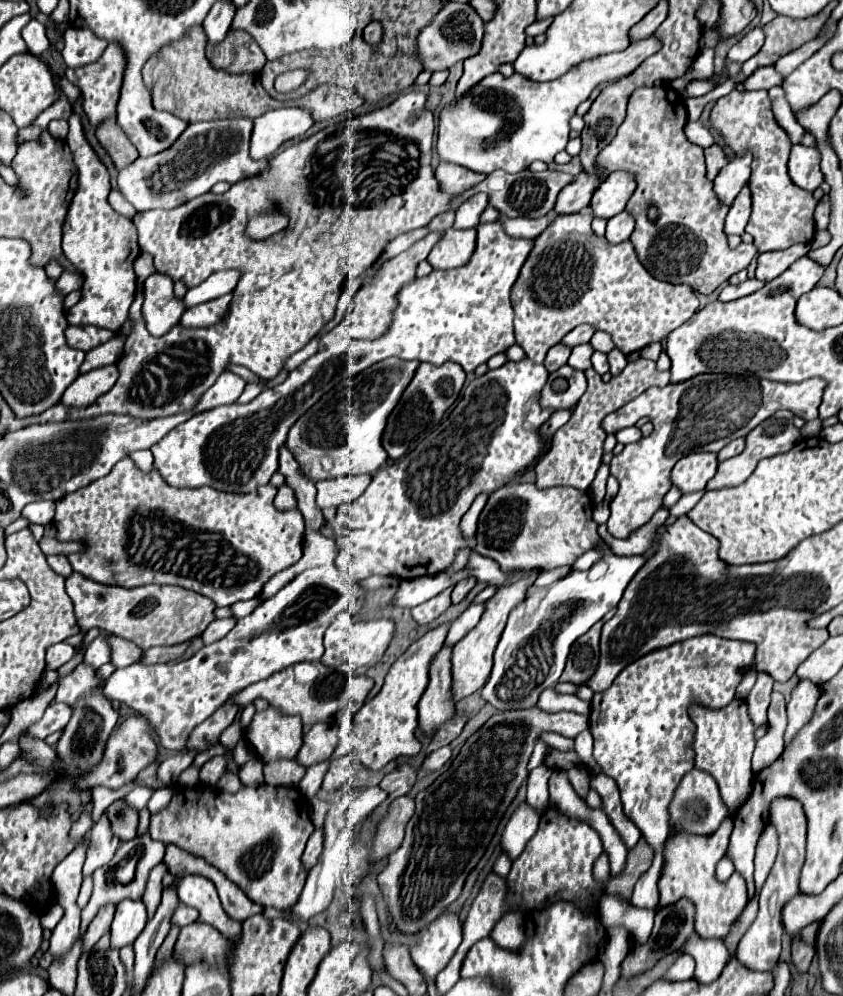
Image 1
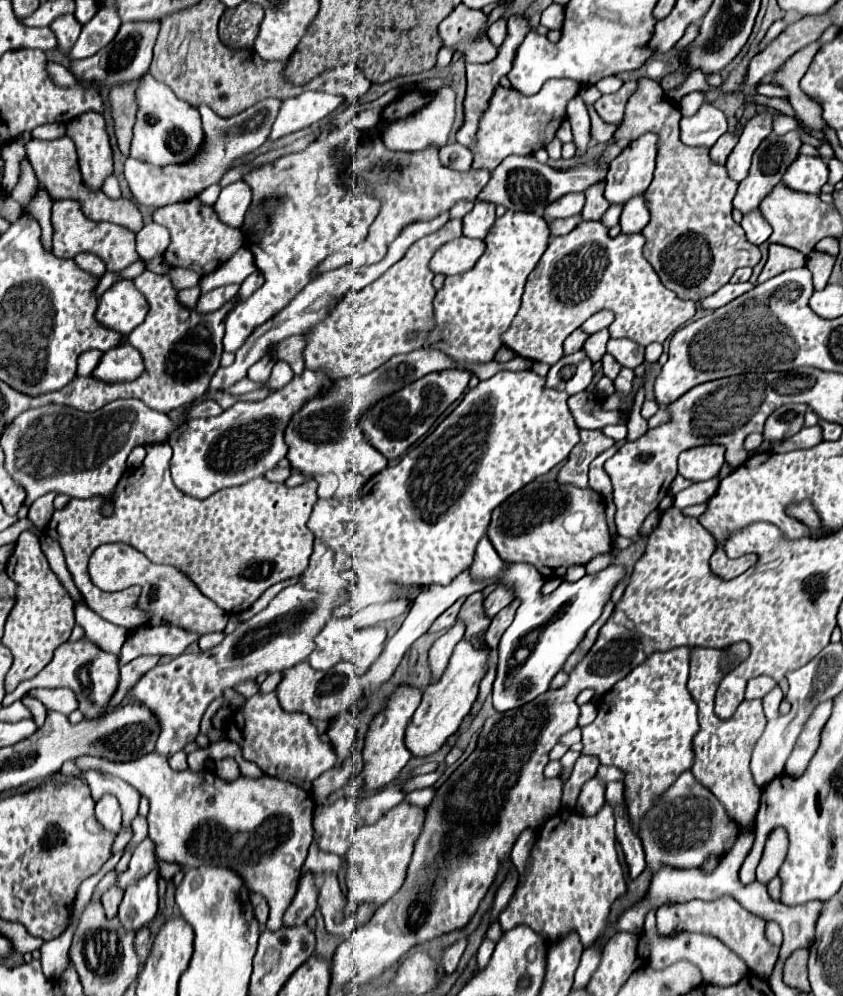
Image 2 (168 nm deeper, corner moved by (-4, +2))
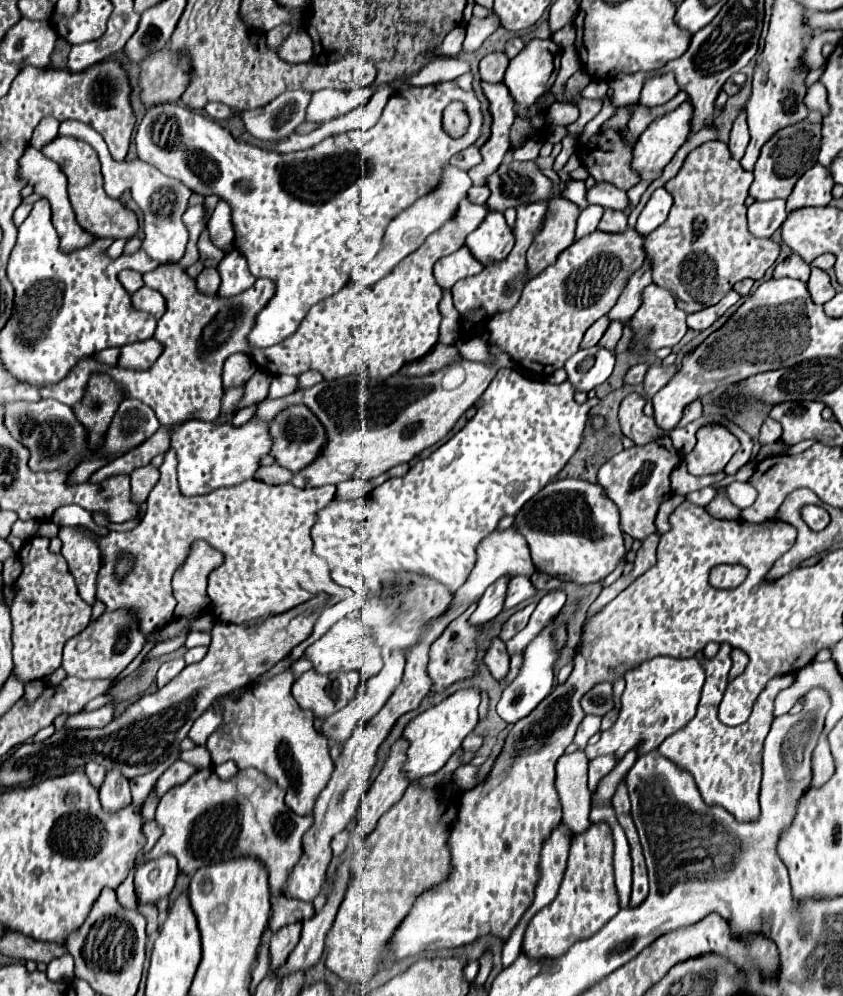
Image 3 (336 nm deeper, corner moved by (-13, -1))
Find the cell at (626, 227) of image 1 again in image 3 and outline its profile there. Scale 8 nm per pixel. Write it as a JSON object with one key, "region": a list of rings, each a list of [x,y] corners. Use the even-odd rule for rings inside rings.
{"region":[[[658,188],[652,198],[648,200],[648,204],[644,206],[640,218],[638,218],[638,224],[636,224],[636,230],[646,236],[650,234],[652,230],[656,230],[662,222],[666,222],[668,218],[668,212],[670,212],[670,206],[672,206],[672,196],[664,190],[664,188]]]}

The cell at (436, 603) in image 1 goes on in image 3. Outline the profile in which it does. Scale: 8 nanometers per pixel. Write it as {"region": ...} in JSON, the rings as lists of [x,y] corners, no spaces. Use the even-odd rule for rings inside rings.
{"region":[[[477,603],[470,605],[470,608],[458,616],[456,620],[452,620],[448,624],[448,628],[444,630],[444,634],[432,644],[430,648],[430,662],[428,662],[428,674],[434,682],[432,692],[442,692],[446,690],[450,684],[458,682],[458,680],[466,680],[478,674],[478,664],[476,664],[476,652],[478,652],[478,634],[482,632],[484,626],[474,626],[468,622],[472,610],[475,610]]]}

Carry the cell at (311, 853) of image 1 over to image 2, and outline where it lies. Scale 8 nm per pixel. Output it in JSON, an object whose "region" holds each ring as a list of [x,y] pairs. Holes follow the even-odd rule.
{"region":[[[307,871],[299,881],[297,893],[295,893],[289,909],[285,911],[283,925],[303,925],[317,907],[317,895],[319,895],[319,889],[315,887],[315,873]]]}

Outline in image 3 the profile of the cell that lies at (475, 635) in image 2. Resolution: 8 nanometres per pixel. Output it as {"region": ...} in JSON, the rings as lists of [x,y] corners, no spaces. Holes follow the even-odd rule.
{"region":[[[496,638],[496,640],[492,642],[490,650],[488,650],[486,656],[484,656],[484,664],[490,668],[492,676],[494,676],[498,682],[502,682],[502,680],[506,678],[506,674],[508,674],[508,670],[510,670],[510,654],[508,654],[508,650],[506,650],[506,644],[504,644],[500,638]]]}

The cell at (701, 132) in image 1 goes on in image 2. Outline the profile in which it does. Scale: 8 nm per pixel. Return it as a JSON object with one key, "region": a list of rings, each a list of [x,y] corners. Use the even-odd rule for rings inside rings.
{"region":[[[703,103],[701,109],[681,119],[681,141],[685,145],[713,147],[717,139],[727,131],[727,117],[711,103]]]}

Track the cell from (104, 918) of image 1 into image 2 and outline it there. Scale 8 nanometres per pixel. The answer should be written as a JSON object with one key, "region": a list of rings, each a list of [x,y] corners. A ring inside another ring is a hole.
{"region":[[[117,885],[111,887],[107,893],[103,893],[101,903],[103,903],[103,909],[105,909],[107,919],[111,919],[111,917],[117,915],[117,907],[119,907],[119,903],[121,903],[121,897],[123,897],[123,891],[121,891]]]}

